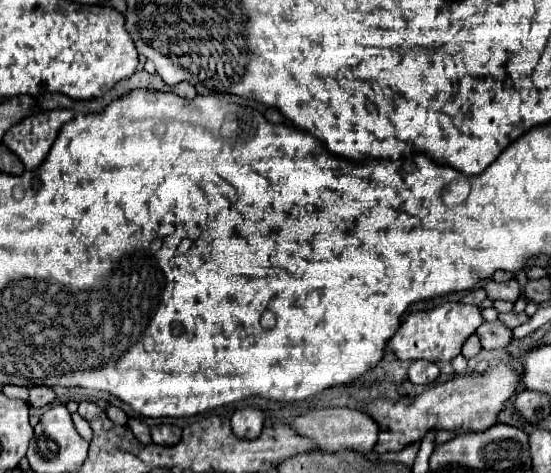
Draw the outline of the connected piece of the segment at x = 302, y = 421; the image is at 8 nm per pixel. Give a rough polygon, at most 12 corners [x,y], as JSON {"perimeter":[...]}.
{"perimeter":[[359,409],[295,417],[321,451],[371,453],[379,427]]}

